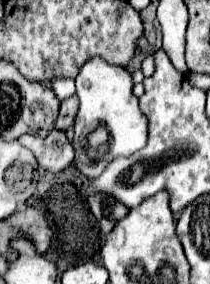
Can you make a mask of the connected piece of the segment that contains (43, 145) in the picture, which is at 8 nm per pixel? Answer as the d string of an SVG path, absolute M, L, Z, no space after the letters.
M52 130L46 138L26 134L20 136L18 142L30 148L38 160L38 166L48 172L60 172L74 160L74 148L62 130Z

